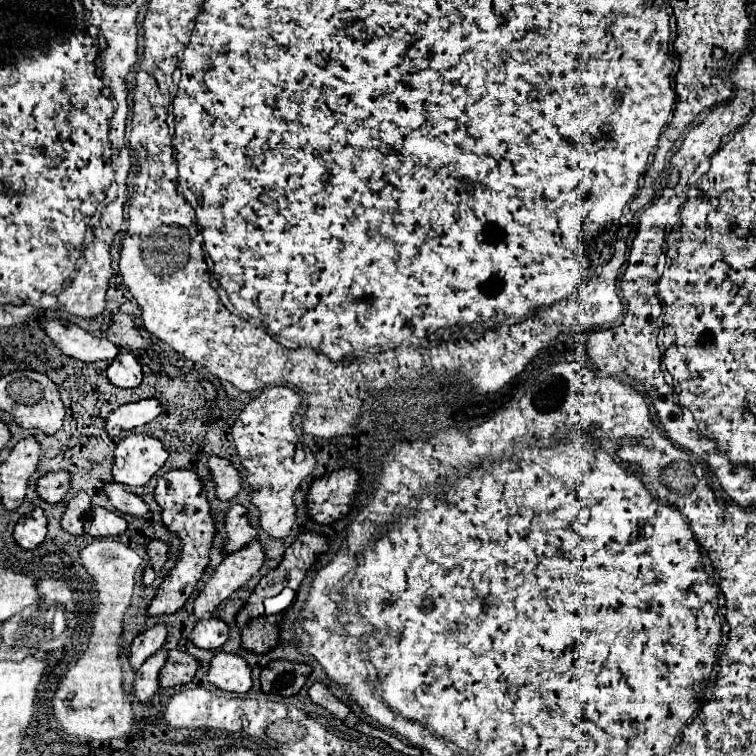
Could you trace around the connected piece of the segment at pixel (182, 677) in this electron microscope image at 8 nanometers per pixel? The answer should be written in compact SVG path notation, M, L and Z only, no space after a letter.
M171 650L167 664L163 666L163 670L159 672L159 684L163 688L167 686L181 686L181 684L189 684L195 676L195 672L199 670L201 662L195 660L193 656L179 652L179 650Z

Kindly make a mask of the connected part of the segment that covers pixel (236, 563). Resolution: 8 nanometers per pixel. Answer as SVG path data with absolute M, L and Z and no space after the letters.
M251 542L233 554L227 554L223 564L215 568L209 582L203 586L195 598L193 612L197 618L209 616L225 598L229 598L237 588L251 580L265 564L265 552L261 542Z

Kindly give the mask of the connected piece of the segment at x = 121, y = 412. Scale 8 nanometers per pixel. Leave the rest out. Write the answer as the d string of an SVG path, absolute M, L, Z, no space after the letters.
M143 398L139 402L129 402L113 410L107 418L107 432L111 438L121 436L127 430L143 426L161 414L163 406L157 398Z

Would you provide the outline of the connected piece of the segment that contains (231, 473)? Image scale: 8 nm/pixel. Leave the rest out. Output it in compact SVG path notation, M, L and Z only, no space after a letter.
M211 456L209 468L213 472L213 482L217 484L217 496L221 500L231 500L233 496L237 496L243 490L241 472L227 458Z

